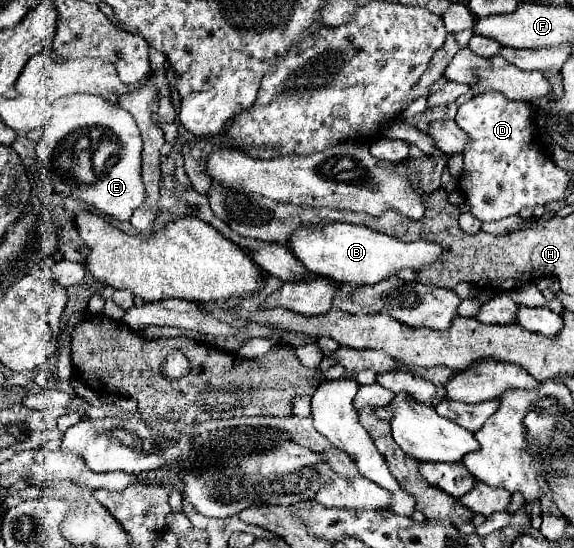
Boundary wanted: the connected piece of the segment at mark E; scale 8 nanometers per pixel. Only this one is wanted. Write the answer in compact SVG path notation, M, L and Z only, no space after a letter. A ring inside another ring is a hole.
M75 93L59 97L53 103L53 115L37 145L37 157L57 175L55 191L59 195L81 199L113 219L129 221L131 213L145 199L141 147L139 127L129 111L99 95Z

